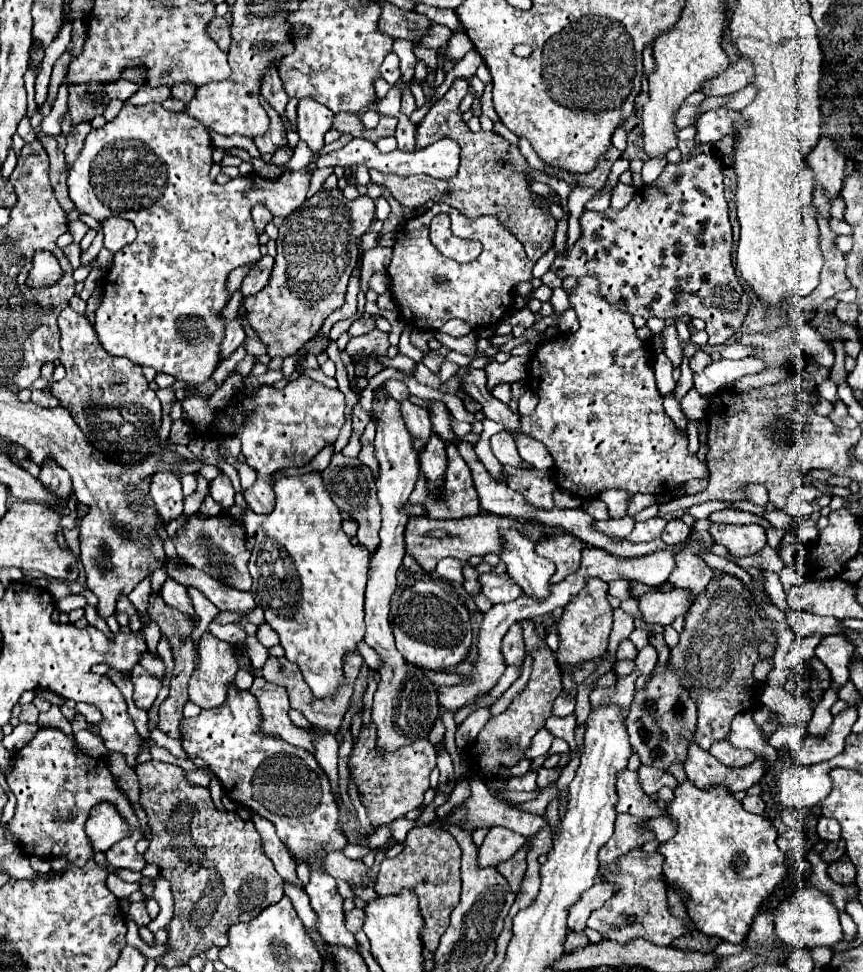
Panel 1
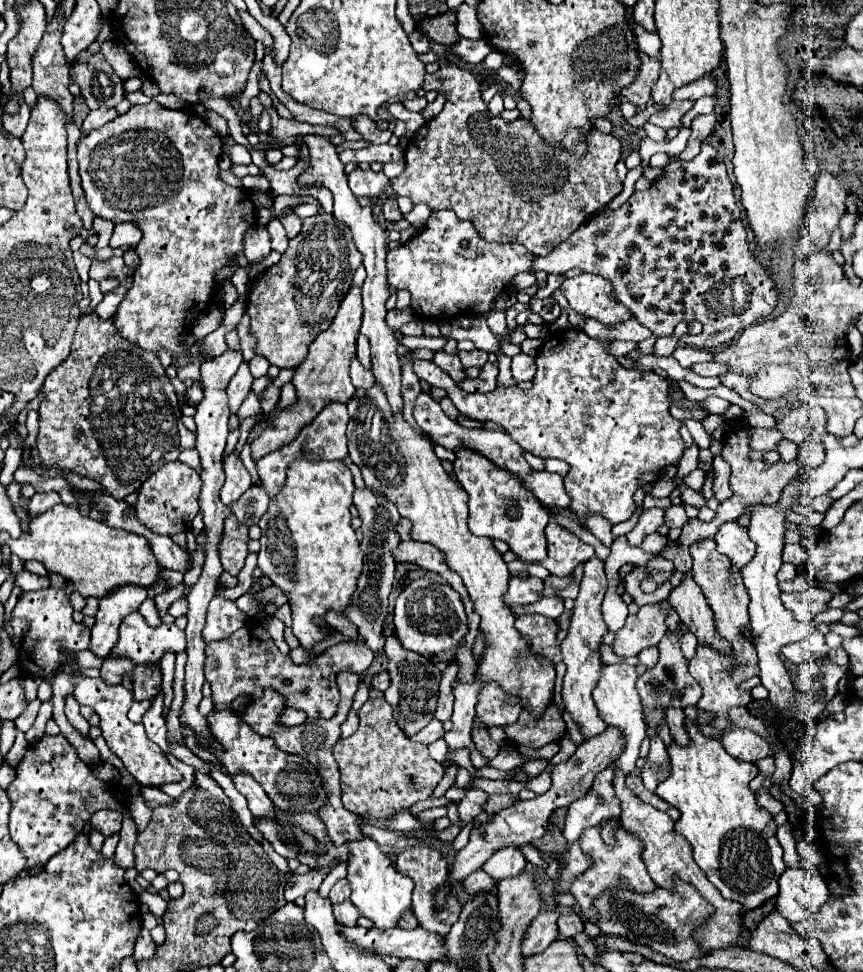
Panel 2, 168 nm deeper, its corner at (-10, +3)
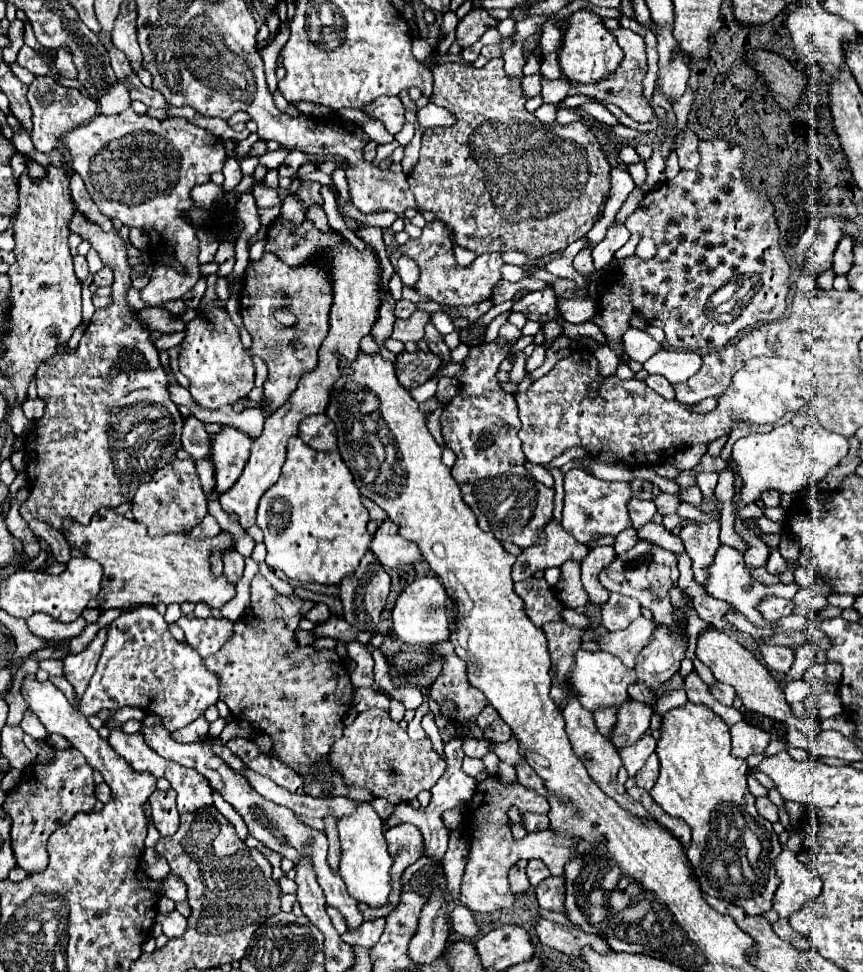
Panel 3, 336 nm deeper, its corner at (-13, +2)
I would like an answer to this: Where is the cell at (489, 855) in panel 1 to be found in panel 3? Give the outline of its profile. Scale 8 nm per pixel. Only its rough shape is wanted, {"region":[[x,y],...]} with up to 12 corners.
{"region":[[523,869],[509,871],[509,889],[521,895],[529,889]]}

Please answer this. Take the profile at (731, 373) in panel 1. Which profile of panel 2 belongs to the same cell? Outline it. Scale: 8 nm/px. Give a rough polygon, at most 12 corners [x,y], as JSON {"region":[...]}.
{"region":[[722,362],[694,364],[692,370],[700,376],[722,376],[728,364]]}

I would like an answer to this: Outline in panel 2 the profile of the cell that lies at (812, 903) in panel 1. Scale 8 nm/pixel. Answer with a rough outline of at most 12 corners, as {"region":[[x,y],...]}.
{"region":[[786,868],[776,910],[802,922],[830,898],[818,870]]}

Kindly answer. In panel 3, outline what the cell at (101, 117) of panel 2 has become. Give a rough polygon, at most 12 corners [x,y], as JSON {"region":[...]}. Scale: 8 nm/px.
{"region":[[115,81],[99,99],[99,113],[131,107],[129,89]]}

